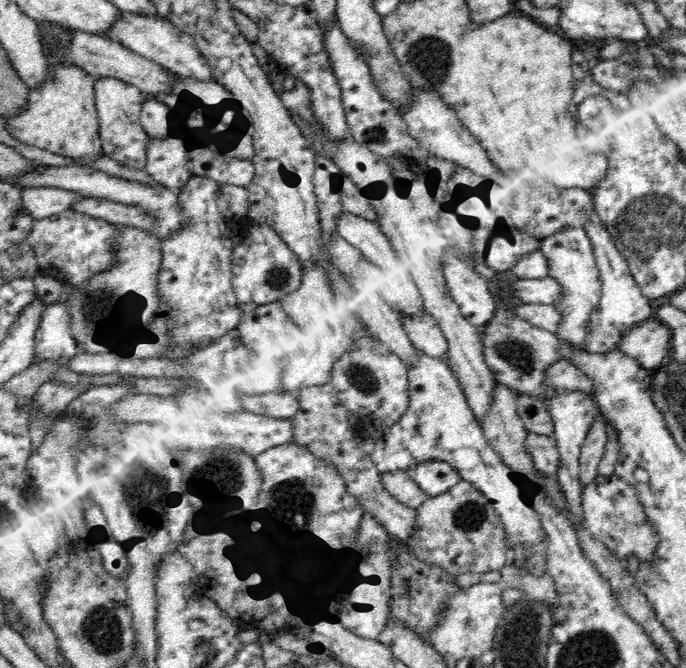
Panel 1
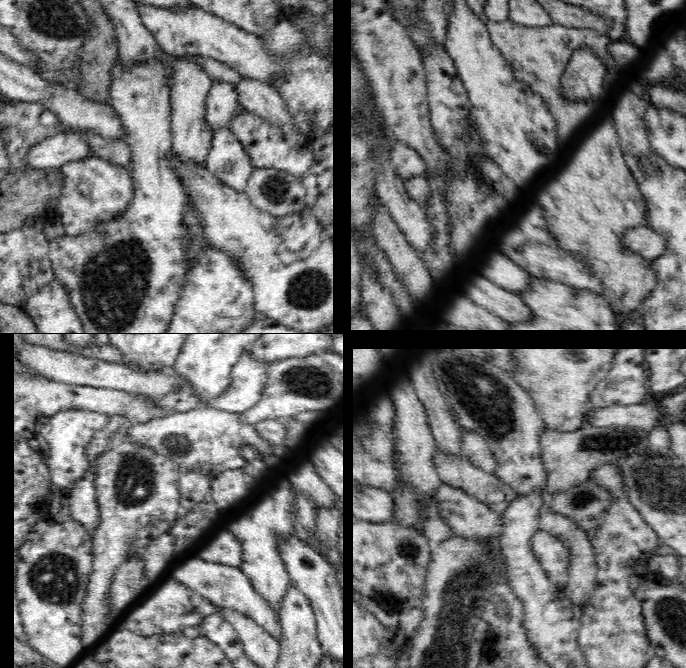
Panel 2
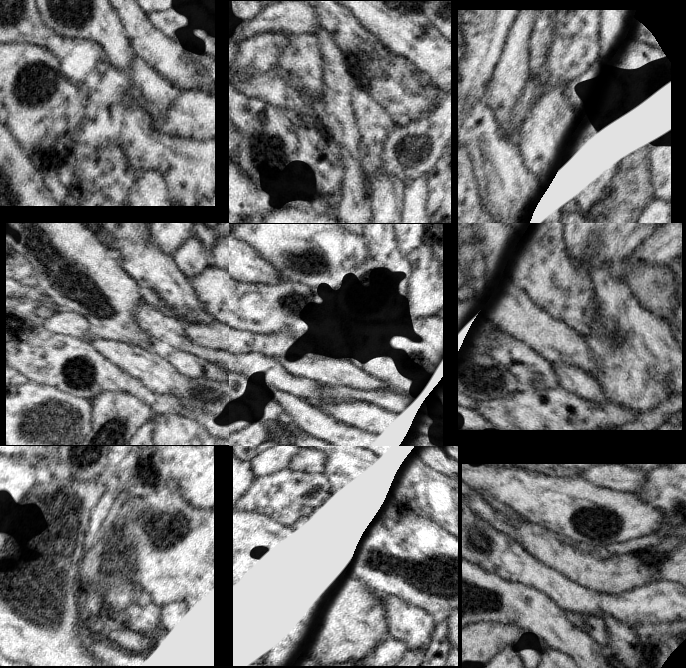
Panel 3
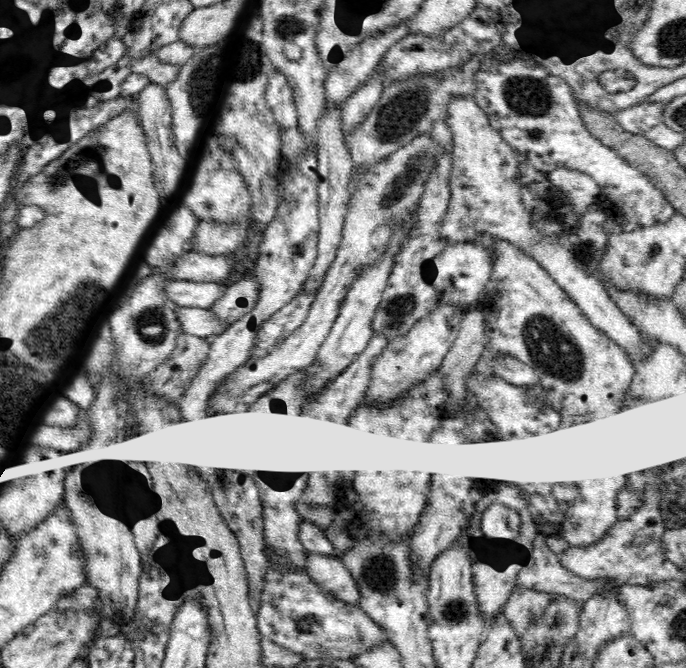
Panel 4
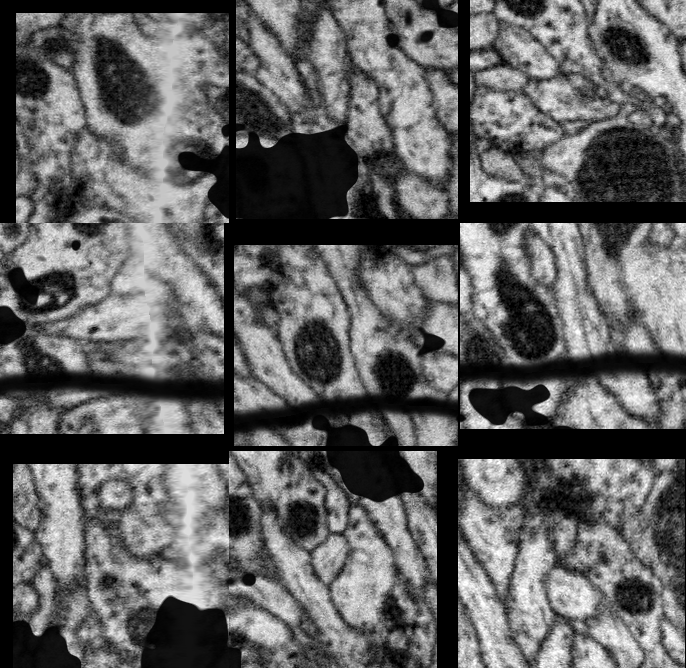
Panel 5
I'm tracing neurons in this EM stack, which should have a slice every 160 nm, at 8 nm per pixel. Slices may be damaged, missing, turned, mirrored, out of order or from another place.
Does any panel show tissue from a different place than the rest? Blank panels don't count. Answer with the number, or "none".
none

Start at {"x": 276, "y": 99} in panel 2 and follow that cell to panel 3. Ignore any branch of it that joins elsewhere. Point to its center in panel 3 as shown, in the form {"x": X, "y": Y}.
{"x": 615, "y": 476}

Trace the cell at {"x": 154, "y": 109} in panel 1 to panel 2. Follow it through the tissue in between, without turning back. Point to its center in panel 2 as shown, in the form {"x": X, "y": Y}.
{"x": 222, "y": 106}

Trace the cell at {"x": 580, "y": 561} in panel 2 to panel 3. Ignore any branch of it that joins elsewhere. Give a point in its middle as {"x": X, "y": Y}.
{"x": 86, "y": 284}

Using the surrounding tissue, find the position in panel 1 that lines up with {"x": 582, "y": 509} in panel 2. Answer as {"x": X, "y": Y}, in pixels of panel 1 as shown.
{"x": 616, "y": 448}

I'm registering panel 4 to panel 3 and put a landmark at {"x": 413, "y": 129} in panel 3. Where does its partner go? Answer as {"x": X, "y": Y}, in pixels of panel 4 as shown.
{"x": 550, "y": 404}

